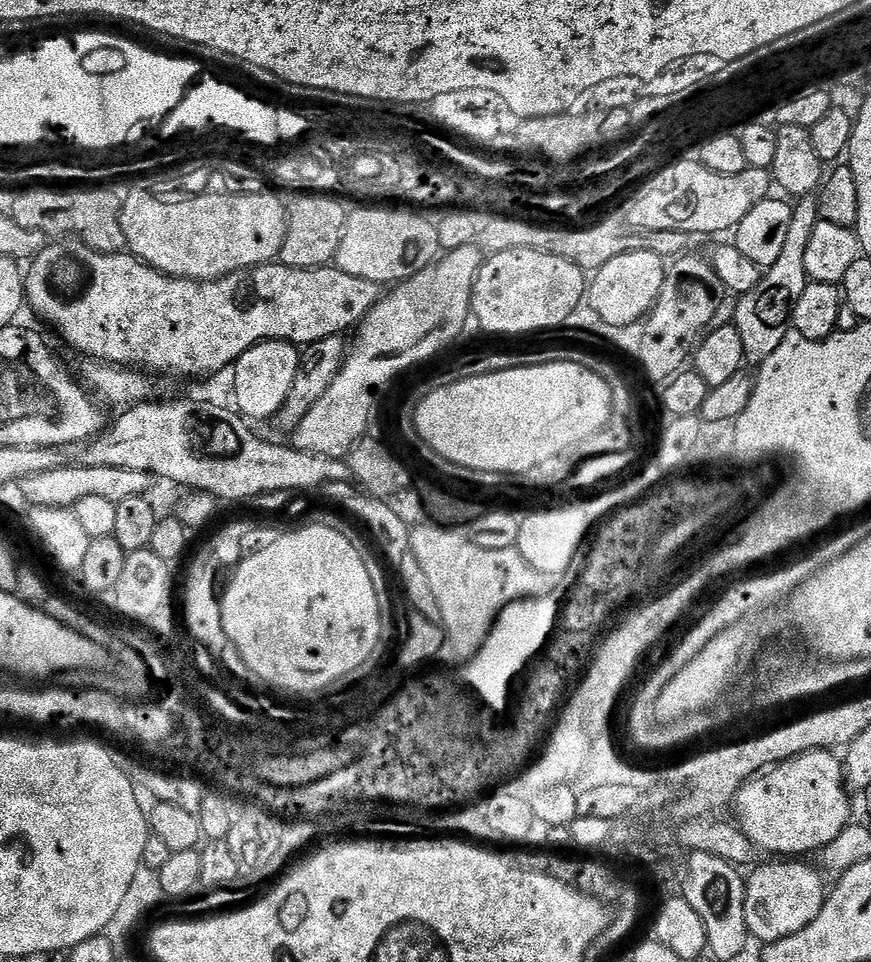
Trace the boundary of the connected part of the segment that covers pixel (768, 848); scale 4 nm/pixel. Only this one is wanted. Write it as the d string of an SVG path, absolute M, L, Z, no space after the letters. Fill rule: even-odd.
M832 750L798 754L739 785L734 820L761 853L773 852L776 858L804 858L807 852L819 853L848 827L852 812L848 805L850 793L844 786L841 757L836 755Z

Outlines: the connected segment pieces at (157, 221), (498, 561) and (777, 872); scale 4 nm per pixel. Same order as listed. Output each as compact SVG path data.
M253 190L248 195L248 200L192 200L192 204L176 204L176 208L160 208L160 204L156 204L156 200L148 200L148 196L144 196L144 192L136 192L136 196L132 196L132 200L128 200L128 208L124 208L124 220L122 221L122 234L126 234L127 251L131 255L168 276L199 281L221 280L223 276L228 276L231 272L241 272L247 268L257 268L259 264L273 263L282 250L282 242L286 238L287 229L288 209L285 201L283 199L280 201L278 197L271 196L268 192L259 192L259 190Z
M425 522L411 529L411 552L418 558L418 564L430 584L430 593L437 599L441 611L441 625L445 629L461 628L464 640L472 646L479 646L487 638L500 612L516 600L525 600L541 594L541 577L522 558L517 547L506 550L486 550L478 546L460 530L449 530L447 527Z
M804 862L772 863L776 864L756 866L752 876L746 880L745 922L753 937L781 940L814 922L824 905L820 887L825 877L819 871L816 873L814 869L807 868Z

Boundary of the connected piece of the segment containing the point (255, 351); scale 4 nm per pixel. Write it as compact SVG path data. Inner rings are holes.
M264 340L261 344L250 346L246 354L242 354L235 362L232 376L232 392L236 395L235 407L241 416L249 421L268 420L279 417L282 406L294 386L294 378L298 378L300 369L301 349L294 344L287 344L284 340Z

